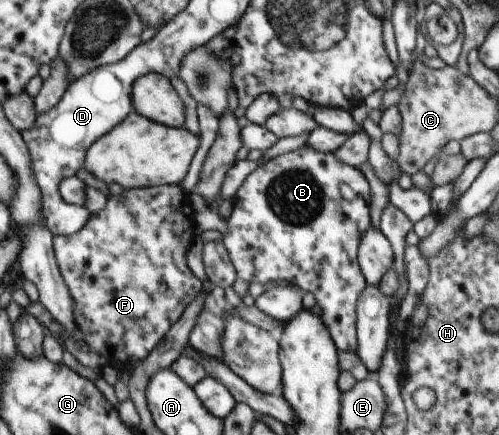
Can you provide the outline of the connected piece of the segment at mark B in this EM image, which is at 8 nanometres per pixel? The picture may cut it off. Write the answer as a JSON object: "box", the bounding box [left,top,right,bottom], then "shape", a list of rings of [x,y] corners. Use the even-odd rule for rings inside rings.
{"box":[221,145,369,352],"shape":[[[304,145],[301,148],[289,151],[274,158],[267,160],[260,166],[257,166],[246,178],[244,178],[242,184],[232,196],[231,214],[227,218],[228,232],[222,237],[221,241],[223,247],[227,250],[229,259],[235,268],[235,275],[246,282],[260,282],[262,284],[266,282],[272,282],[275,280],[284,280],[284,282],[290,285],[295,285],[302,293],[310,292],[315,298],[315,303],[322,308],[322,312],[318,315],[325,324],[327,332],[330,332],[331,339],[337,344],[339,349],[348,352],[356,352],[357,348],[357,335],[356,335],[356,306],[358,304],[358,298],[361,296],[361,292],[366,287],[365,277],[362,276],[361,270],[358,270],[357,263],[357,248],[363,238],[363,235],[368,228],[368,202],[369,197],[369,184],[366,178],[362,174],[360,168],[348,166],[340,162],[333,152],[320,152],[308,145]],[[346,186],[354,192],[354,200],[344,200],[342,194],[340,194],[340,188]]]}

